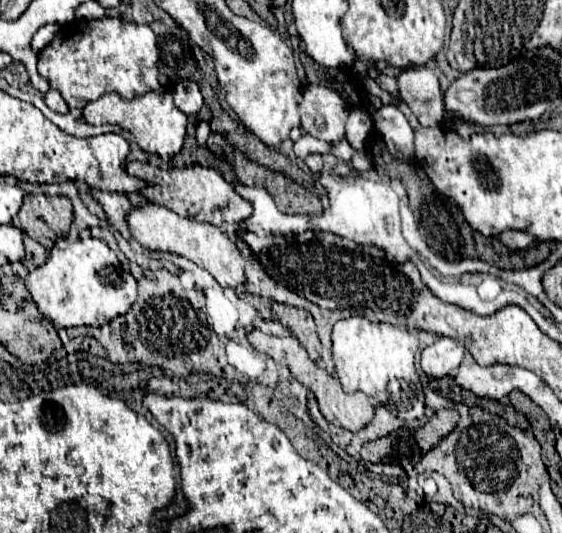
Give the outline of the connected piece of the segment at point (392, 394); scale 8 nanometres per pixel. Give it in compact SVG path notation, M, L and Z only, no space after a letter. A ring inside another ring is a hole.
M352 315L334 325L332 343L336 373L346 393L362 391L376 405L390 407L404 421L424 417L424 389L414 369L414 355L418 351L416 335L388 323L374 325L362 315Z

